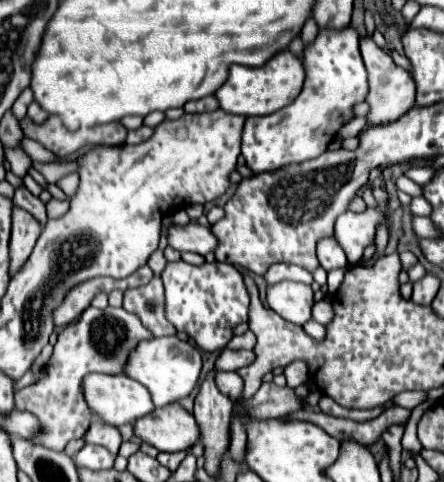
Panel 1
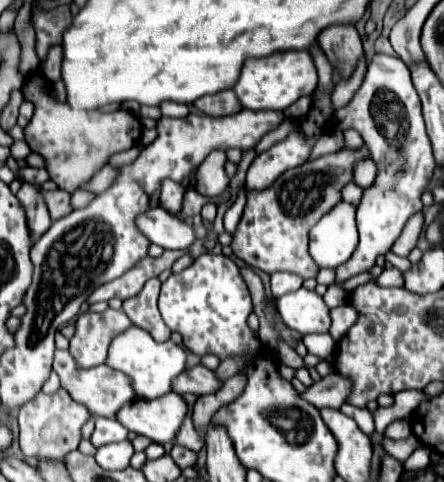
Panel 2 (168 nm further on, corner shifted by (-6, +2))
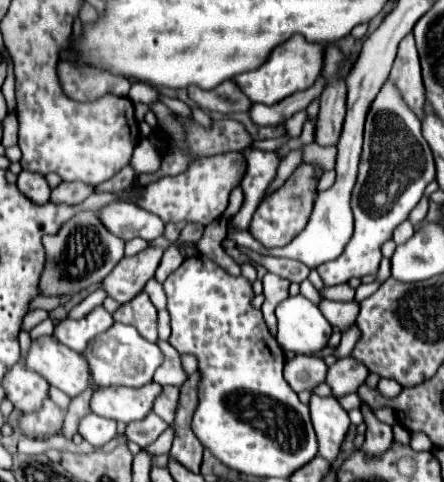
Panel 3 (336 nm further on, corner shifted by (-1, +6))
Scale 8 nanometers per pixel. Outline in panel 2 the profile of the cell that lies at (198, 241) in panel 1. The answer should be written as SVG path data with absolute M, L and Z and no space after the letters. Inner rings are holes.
M150 208L148 212L142 212L136 224L138 224L138 230L152 244L158 244L166 250L178 250L178 248L184 250L196 240L194 230L186 222L174 218L164 208Z

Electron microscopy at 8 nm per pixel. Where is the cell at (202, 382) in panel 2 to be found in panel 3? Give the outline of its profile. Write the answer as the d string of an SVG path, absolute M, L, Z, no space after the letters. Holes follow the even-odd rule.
M159 340L157 344L165 352L165 362L161 364L161 368L157 368L153 380L157 380L157 384L161 384L161 386L177 386L177 388L181 388L187 382L187 372L185 372L183 364L181 364L179 352L169 342Z

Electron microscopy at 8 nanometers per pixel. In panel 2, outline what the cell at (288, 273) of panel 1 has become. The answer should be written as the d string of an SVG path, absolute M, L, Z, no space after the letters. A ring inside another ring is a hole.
M274 272L272 274L272 282L270 282L270 288L272 288L272 294L274 298L286 294L286 292L292 292L292 290L298 290L302 286L302 278L292 274L292 272Z

